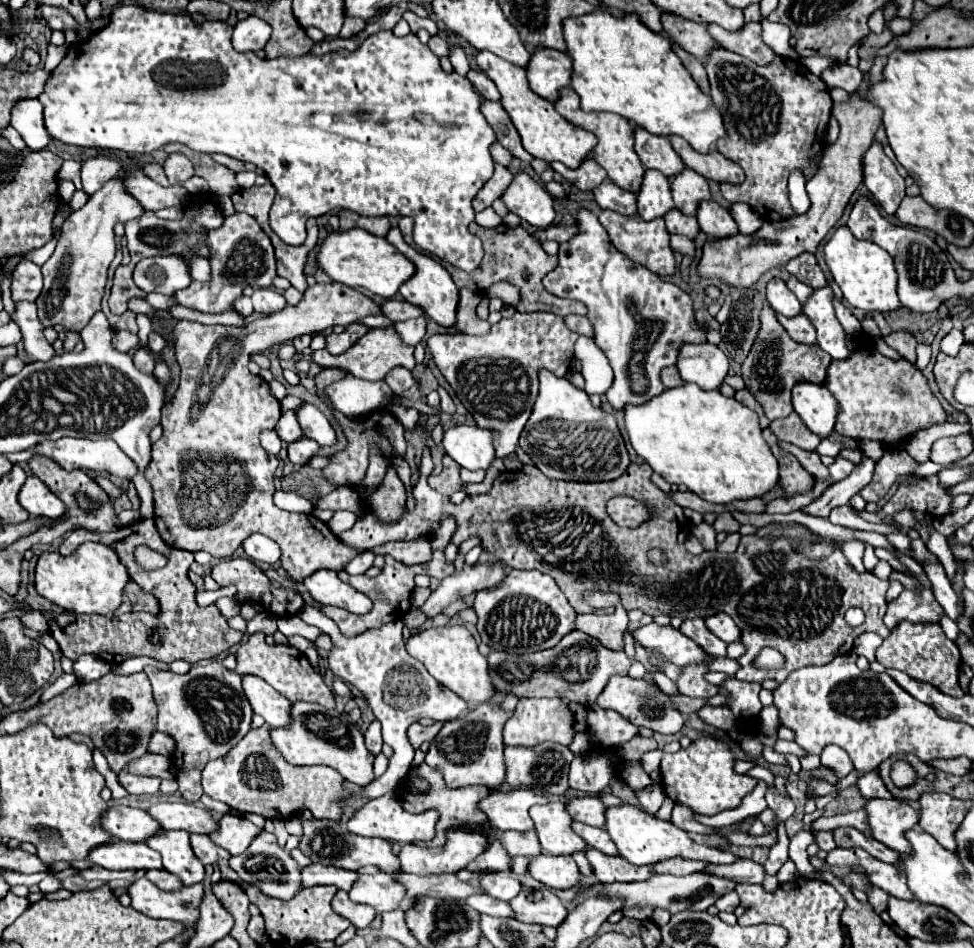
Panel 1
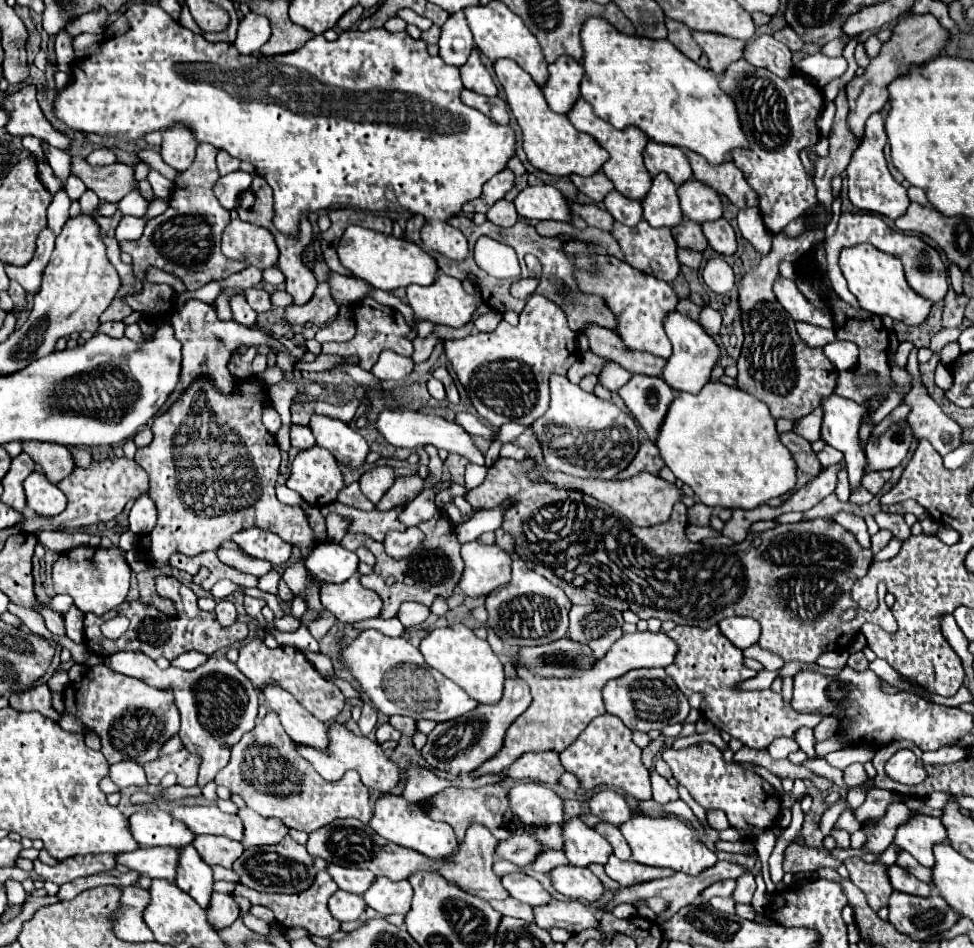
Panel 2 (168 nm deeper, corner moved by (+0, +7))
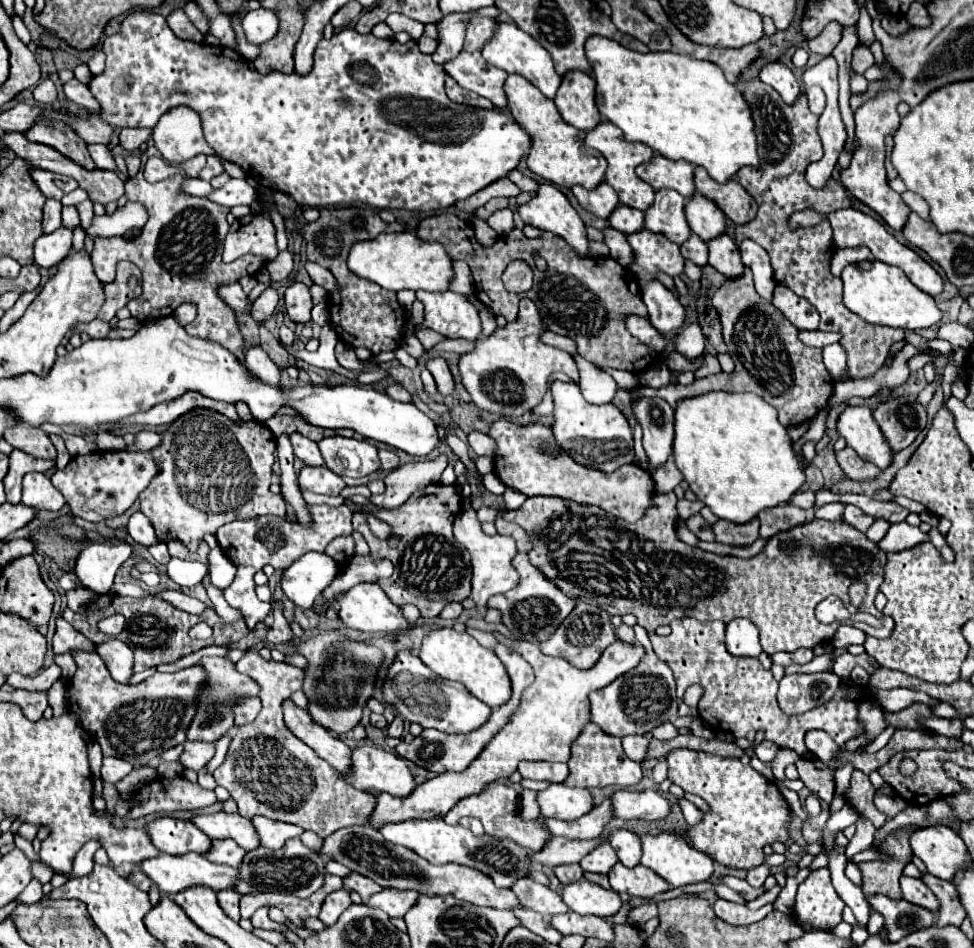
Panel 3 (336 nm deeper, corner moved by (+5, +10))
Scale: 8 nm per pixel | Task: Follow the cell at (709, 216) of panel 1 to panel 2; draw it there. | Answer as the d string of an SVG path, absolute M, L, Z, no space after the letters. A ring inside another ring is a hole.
M720 217L718 221L706 221L706 225L702 225L704 235L708 239L708 245L722 253L722 255L732 255L736 251L736 235L732 225Z

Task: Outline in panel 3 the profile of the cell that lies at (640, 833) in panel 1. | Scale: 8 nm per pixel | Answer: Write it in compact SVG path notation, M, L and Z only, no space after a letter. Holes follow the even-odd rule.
M647 834L641 836L641 842L643 842L641 864L653 870L655 874L659 874L661 878L665 878L671 884L671 888L679 888L695 882L707 882L713 876L713 858L709 858L703 852L697 852L687 842L683 842L683 838L675 834L659 834L657 838Z

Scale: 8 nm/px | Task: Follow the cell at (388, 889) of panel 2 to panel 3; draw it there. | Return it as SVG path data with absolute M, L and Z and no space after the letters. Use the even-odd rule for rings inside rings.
M385 888L377 894L373 894L369 898L369 906L371 908L379 908L383 912L387 912L391 918L403 918L413 904L417 904L419 892L415 890L393 890L393 888Z

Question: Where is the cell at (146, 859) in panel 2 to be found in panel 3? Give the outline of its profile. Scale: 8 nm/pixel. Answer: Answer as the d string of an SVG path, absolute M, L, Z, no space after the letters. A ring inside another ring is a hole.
M159 854L157 858L145 860L141 862L141 870L157 884L157 888L167 894L167 896L175 896L181 890L193 888L193 886L205 886L211 888L213 892L221 892L221 890L233 890L237 886L237 882L241 880L239 870L231 868L231 866L221 866L221 864L213 864L209 862L205 856L201 854L185 854L185 856L169 856L169 854Z

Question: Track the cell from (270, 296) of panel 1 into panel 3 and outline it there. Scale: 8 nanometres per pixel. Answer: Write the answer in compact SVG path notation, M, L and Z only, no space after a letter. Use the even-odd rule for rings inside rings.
M239 284L219 286L217 294L221 294L221 300L225 304L229 304L229 308L233 308L237 314L249 314L251 312L251 306L247 302L247 294L243 292L243 288Z

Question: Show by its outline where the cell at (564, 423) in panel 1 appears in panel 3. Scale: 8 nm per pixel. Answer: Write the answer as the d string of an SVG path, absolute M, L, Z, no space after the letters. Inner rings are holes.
M553 382L551 386L553 400L555 400L555 422L553 422L553 434L559 446L575 458L575 462L597 468L603 472L613 472L625 464L631 464L635 460L633 452L633 434L627 418L615 408L613 404L589 404L579 386L573 382Z

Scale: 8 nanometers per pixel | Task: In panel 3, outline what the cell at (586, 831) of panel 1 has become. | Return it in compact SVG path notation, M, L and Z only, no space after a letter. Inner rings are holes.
M615 830L611 832L609 844L619 856L619 862L627 868L635 868L641 860L641 838L637 838L629 830Z

